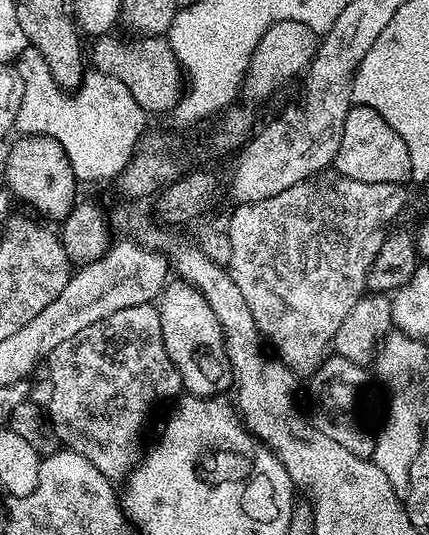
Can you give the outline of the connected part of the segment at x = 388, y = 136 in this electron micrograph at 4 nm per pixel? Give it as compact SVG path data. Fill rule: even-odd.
M353 105L342 125L342 145L338 145L334 169L339 175L350 177L350 181L366 181L370 185L404 185L411 177L410 150L406 141L390 125L386 125L374 109Z

